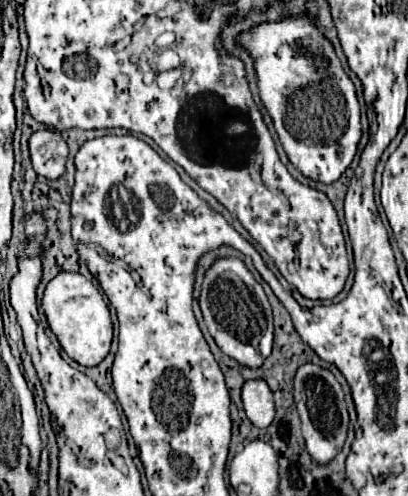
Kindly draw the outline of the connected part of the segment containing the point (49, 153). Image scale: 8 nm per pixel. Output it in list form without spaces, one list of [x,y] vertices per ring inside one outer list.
[[[43,129],[33,133],[29,139],[29,149],[31,149],[33,169],[39,175],[43,175],[45,179],[63,177],[69,149],[57,131]]]

